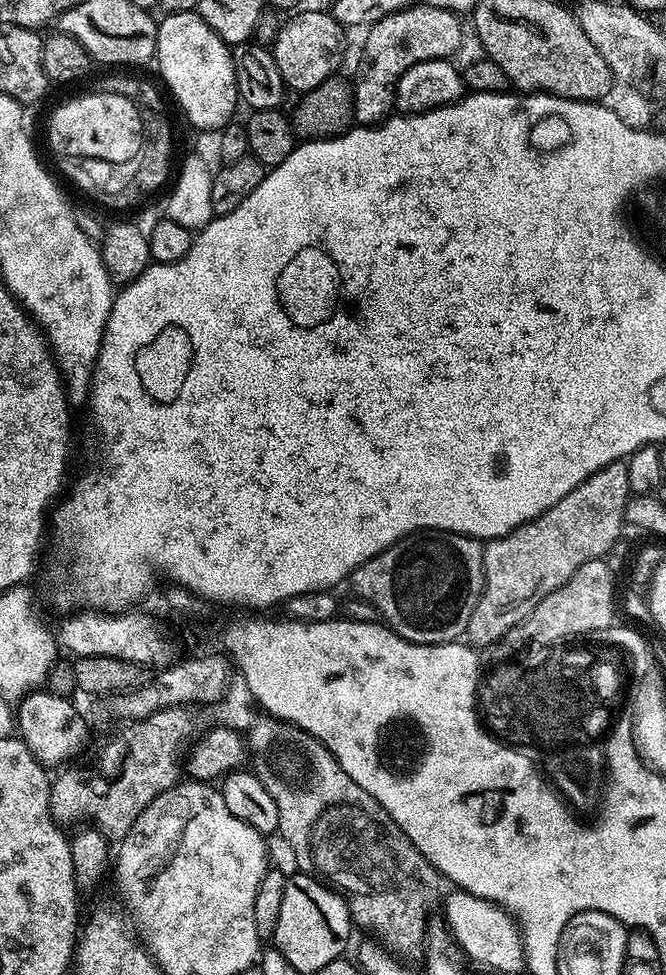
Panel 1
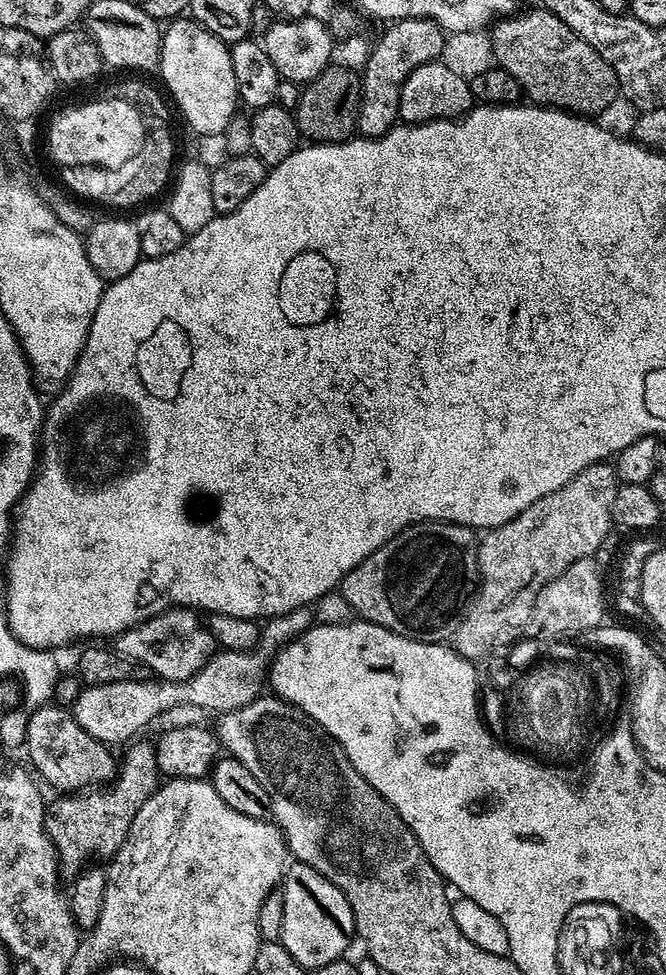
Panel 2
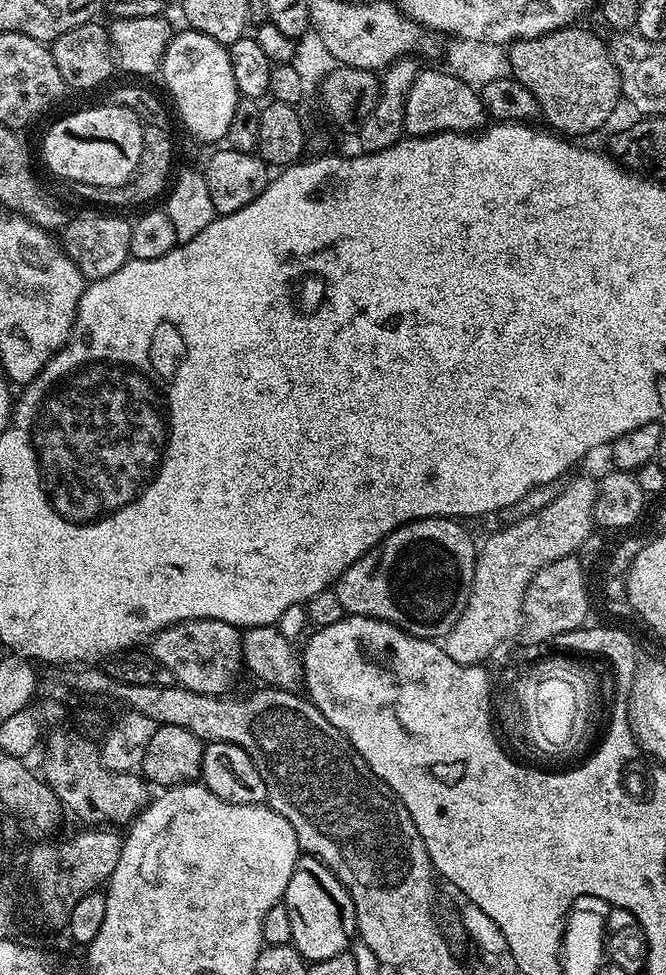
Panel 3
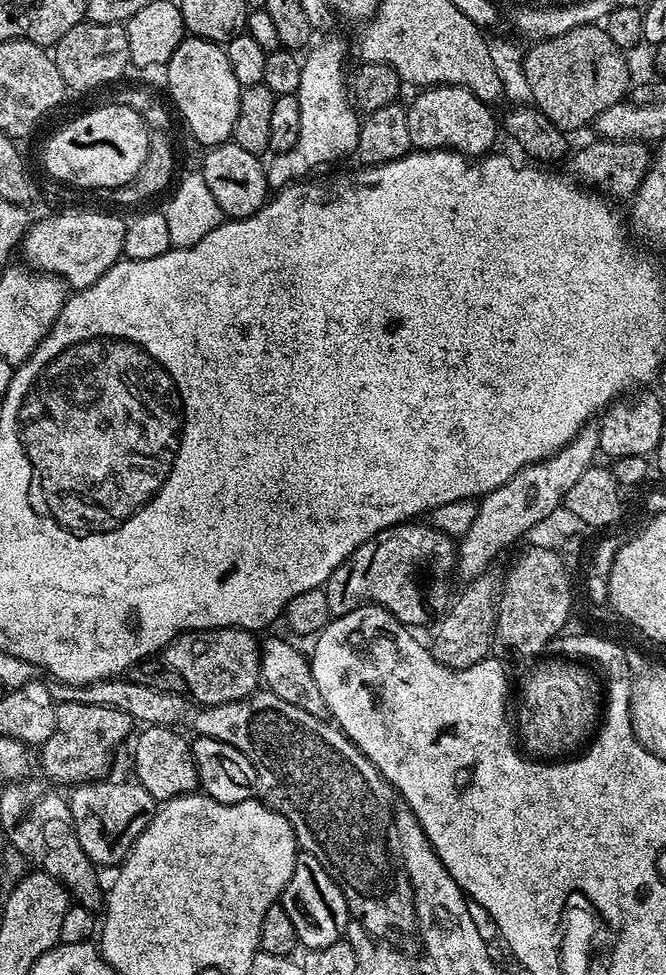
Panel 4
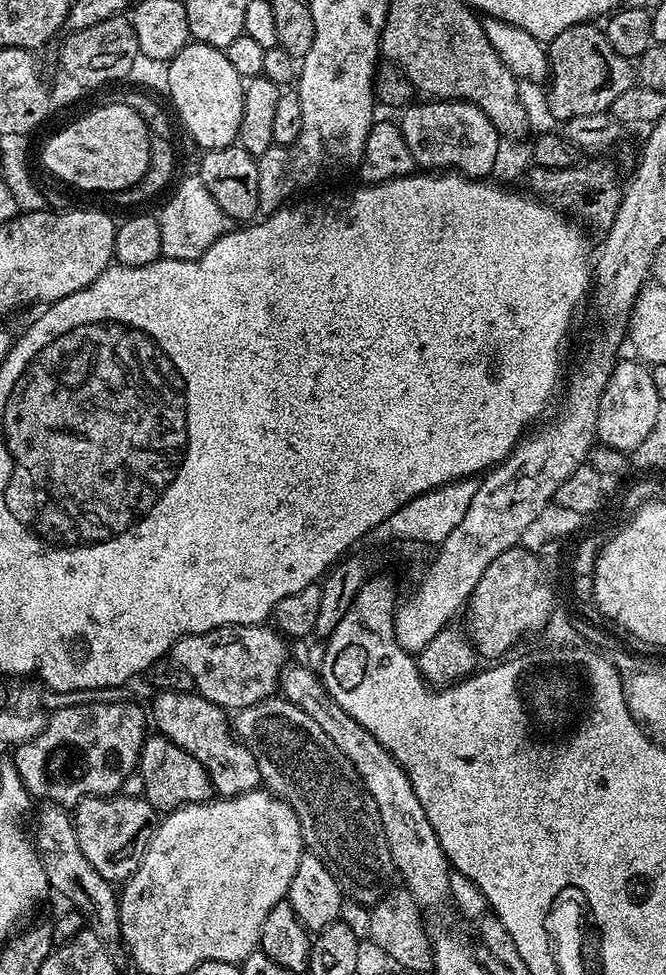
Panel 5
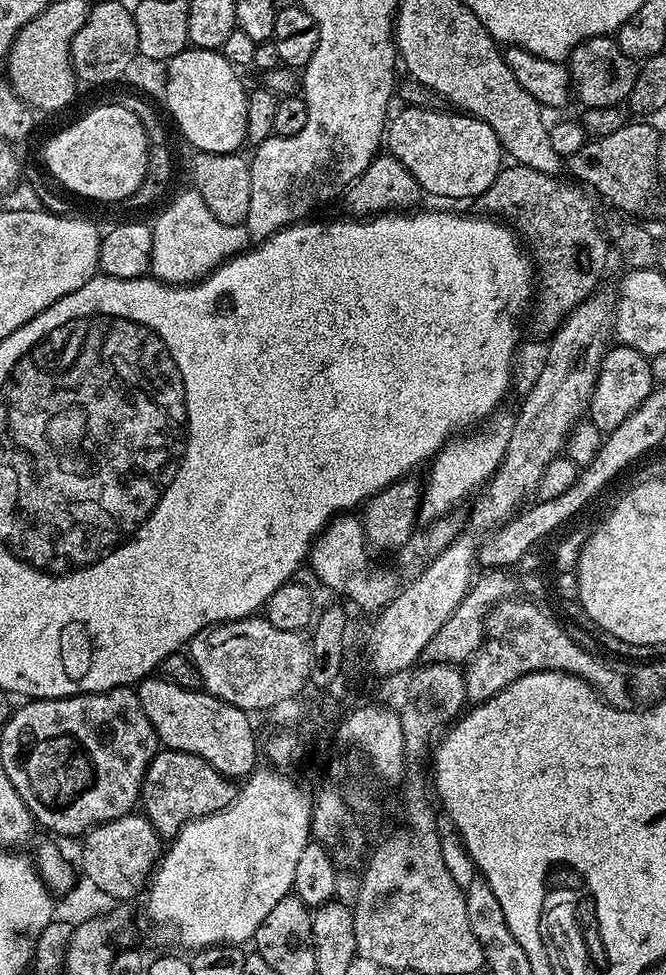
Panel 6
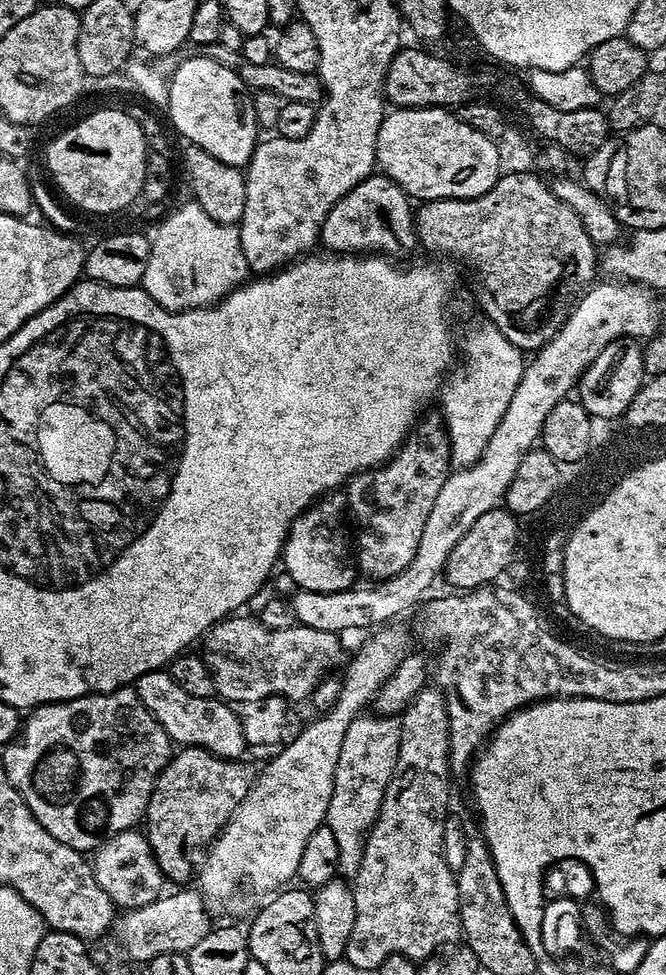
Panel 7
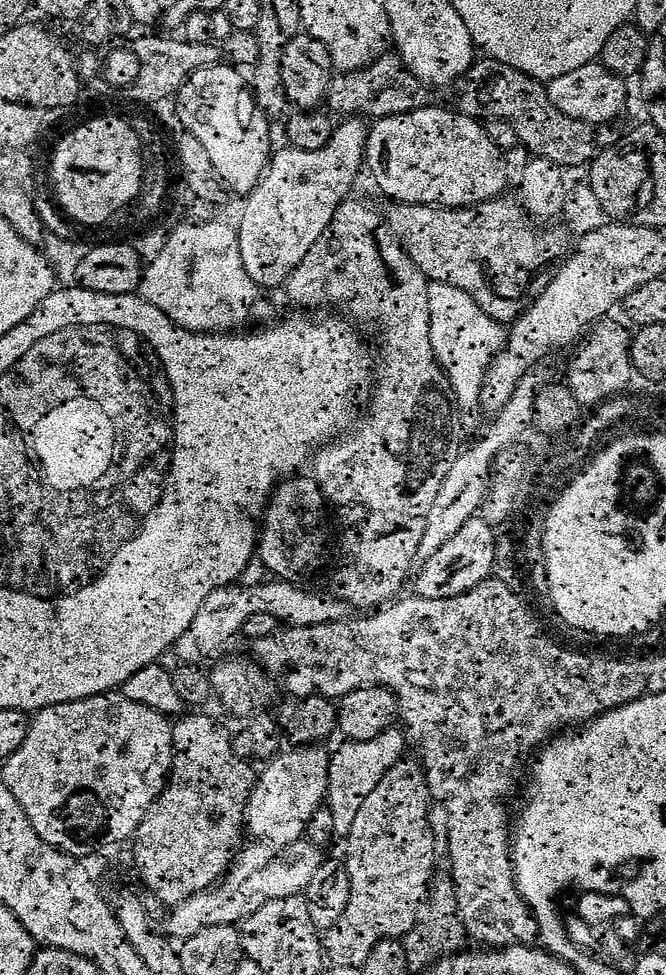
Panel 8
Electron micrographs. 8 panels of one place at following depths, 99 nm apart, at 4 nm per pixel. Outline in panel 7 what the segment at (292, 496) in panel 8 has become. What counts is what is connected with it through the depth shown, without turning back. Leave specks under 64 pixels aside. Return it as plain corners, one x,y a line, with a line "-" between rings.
328,494
316,501
312,507
308,508
292,521
288,537
284,543
282,553
282,568
288,571
288,576
292,580
300,580
299,587
306,592
341,592
353,587
358,580
358,572
350,559
350,552
344,549
344,540
336,536
336,527
340,524
340,519
346,516
346,500
340,494

